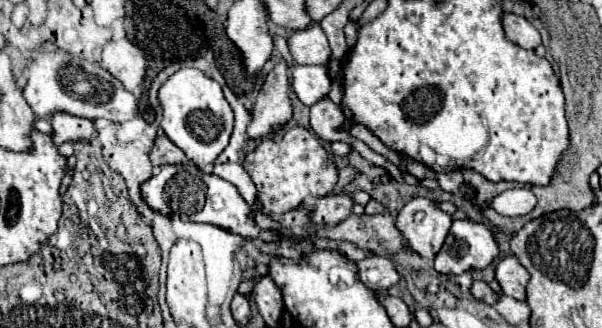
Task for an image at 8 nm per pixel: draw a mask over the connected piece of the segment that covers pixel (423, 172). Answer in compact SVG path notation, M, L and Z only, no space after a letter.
M401 156L401 160L407 164L407 170L409 170L415 178L419 178L419 180L421 180L421 178L435 178L435 176L437 176L431 168L427 168L427 166L419 164L419 162L415 164L413 160L409 160L409 158L405 158L405 156Z

